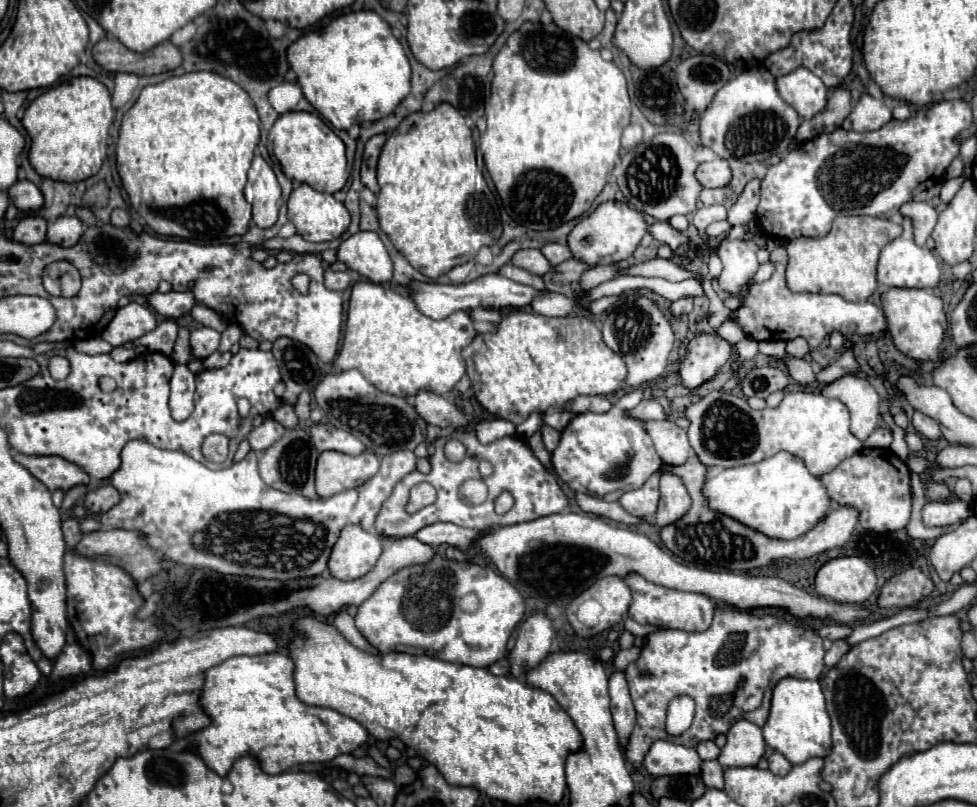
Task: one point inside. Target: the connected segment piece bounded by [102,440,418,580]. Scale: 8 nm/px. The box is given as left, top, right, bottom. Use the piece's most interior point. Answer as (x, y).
(229, 520)

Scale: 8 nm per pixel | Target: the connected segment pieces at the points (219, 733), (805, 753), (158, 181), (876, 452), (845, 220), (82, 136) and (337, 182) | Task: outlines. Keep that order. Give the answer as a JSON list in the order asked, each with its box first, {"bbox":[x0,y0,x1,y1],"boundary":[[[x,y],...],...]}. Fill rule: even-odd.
[{"bbox":[190,652,368,776],"boundary":[[[270,652],[262,656],[234,656],[206,672],[206,684],[200,704],[212,718],[212,726],[196,734],[190,748],[200,754],[200,758],[204,760],[204,764],[208,764],[208,768],[212,768],[220,776],[226,776],[238,756],[256,754],[264,772],[280,774],[298,764],[330,762],[336,756],[350,754],[368,742],[368,732],[356,720],[342,716],[332,708],[304,704],[296,696],[294,668],[296,666],[290,656],[280,652]]]},{"bbox":[762,678,832,764],"boundary":[[[784,678],[776,684],[772,694],[772,708],[770,716],[762,728],[766,744],[786,756],[792,764],[802,764],[810,758],[826,758],[832,750],[832,728],[830,716],[826,712],[824,694],[818,680],[798,680],[798,678]]]},{"bbox":[116,72,258,244],"boundary":[[[188,72],[170,76],[140,92],[136,104],[122,118],[116,168],[132,208],[156,234],[212,244],[230,236],[242,236],[248,230],[252,206],[244,198],[244,184],[258,140],[258,110],[236,82],[216,72]]]},{"bbox":[822,448,912,532],"boundary":[[[864,448],[854,456],[840,462],[832,472],[822,476],[830,498],[848,508],[860,512],[858,522],[862,528],[872,532],[896,532],[906,528],[912,514],[912,488],[910,470],[888,448]]]},{"bbox":[786,216,902,302],"boundary":[[[840,216],[834,220],[832,230],[824,238],[798,238],[792,240],[788,250],[788,268],[786,282],[794,292],[822,292],[822,294],[840,294],[850,302],[866,300],[876,290],[876,262],[880,250],[900,236],[902,226],[870,216]],[[824,244],[828,244],[828,262],[824,254]],[[832,250],[832,264],[830,264]]]},{"bbox":[22,76,114,182],"boundary":[[[78,76],[48,88],[30,102],[22,118],[22,126],[32,138],[30,162],[34,170],[60,182],[80,182],[94,176],[106,158],[106,138],[114,114],[110,92],[96,78]]]},{"bbox":[268,112,348,194],"boundary":[[[288,112],[278,116],[268,140],[272,142],[274,156],[282,164],[284,174],[290,180],[304,182],[320,192],[334,194],[344,188],[348,180],[348,164],[344,142],[324,124],[324,120],[310,112]]]}]

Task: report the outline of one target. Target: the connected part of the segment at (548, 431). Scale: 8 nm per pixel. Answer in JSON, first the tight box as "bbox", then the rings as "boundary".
{"bbox":[542,426,560,452],"boundary":[[[544,426],[542,428],[542,438],[544,438],[544,446],[548,448],[548,452],[554,452],[554,448],[558,446],[558,442],[560,442],[560,432],[556,432],[554,428],[548,428],[548,426]]]}

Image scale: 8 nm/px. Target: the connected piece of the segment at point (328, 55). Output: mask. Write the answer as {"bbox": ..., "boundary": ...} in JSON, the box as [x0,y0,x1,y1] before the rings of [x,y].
{"bbox":[288,10,410,130],"boundary":[[[372,10],[338,16],[322,32],[300,36],[288,46],[288,64],[306,100],[338,130],[348,130],[354,122],[386,118],[410,92],[404,48]]]}

